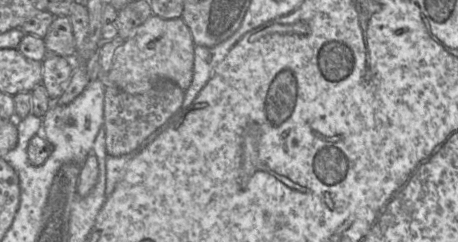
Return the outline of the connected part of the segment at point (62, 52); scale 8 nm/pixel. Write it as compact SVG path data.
M55 16L43 40L48 54L70 60L76 55L72 26L67 16Z

